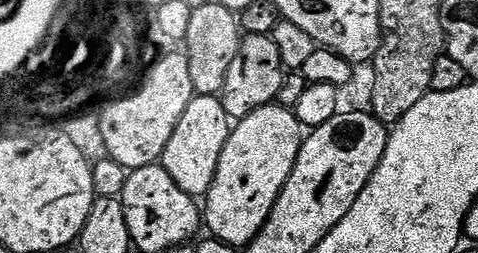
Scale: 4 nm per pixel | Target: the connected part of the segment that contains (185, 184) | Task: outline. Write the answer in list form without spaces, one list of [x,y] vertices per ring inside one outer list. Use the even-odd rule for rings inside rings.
[[[200,94],[194,97],[188,104],[180,124],[176,124],[176,132],[172,132],[172,140],[168,140],[168,148],[164,148],[160,164],[176,180],[176,184],[184,192],[188,192],[190,197],[198,200],[209,192],[214,183],[216,168],[220,164],[220,156],[224,152],[224,144],[228,144],[230,131],[232,129],[232,119],[229,112],[224,108],[221,97],[213,94]]]

